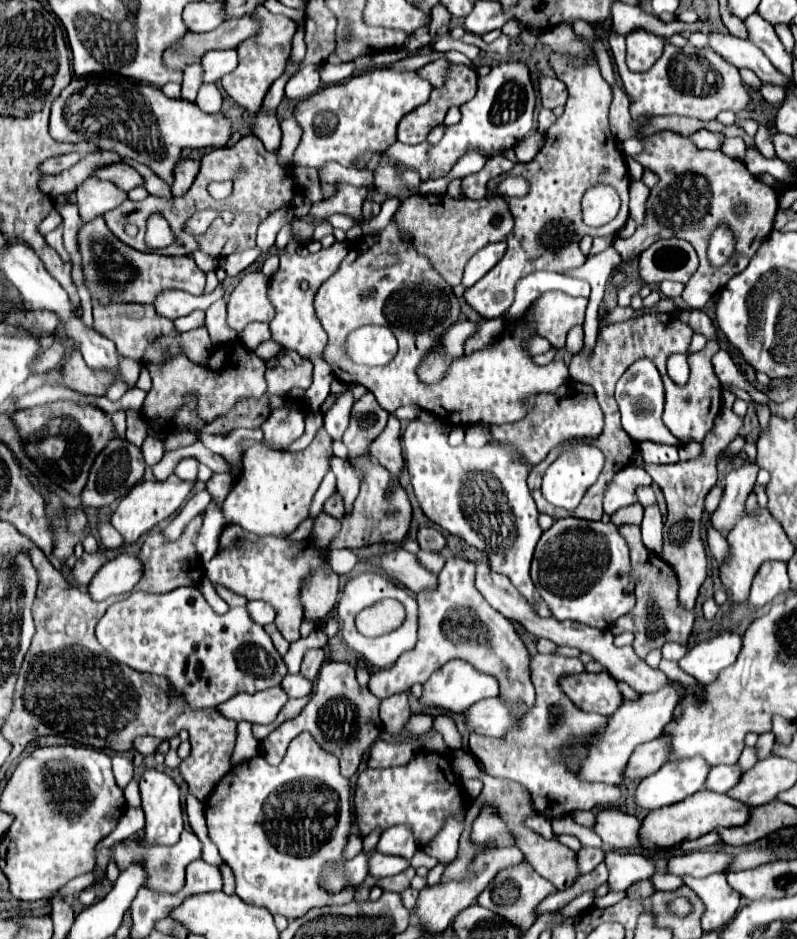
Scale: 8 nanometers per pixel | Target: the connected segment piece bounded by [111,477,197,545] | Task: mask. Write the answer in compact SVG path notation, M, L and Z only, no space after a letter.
M169 477L165 481L141 481L119 501L119 505L111 517L111 525L123 535L127 545L135 545L141 539L141 535L145 535L149 529L153 529L157 523L161 523L163 519L173 515L183 505L183 501L193 491L195 483L197 483L197 479L185 481L185 479L177 479L177 477Z

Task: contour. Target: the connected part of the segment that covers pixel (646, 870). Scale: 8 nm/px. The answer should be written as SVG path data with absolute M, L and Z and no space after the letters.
M607 849L605 865L609 869L609 891L625 891L639 879L647 879L655 873L655 865L639 853L621 853Z

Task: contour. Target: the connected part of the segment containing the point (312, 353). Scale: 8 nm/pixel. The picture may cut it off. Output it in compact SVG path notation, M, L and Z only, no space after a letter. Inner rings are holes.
M335 241L331 247L327 249L321 249L319 253L309 253L307 257L301 257L297 253L283 253L281 255L281 263L279 263L279 269L277 273L273 273L273 277L269 279L269 289L267 289L267 297L271 301L271 305L275 307L275 317L271 321L271 333L273 333L273 339L281 345L285 345L287 349L295 349L299 355L305 355L307 359L313 361L315 365L315 371L313 371L313 383L311 387L305 391L305 405L311 409L311 411L319 411L323 401L327 399L329 395L329 385L333 381L333 373L331 373L331 367L323 361L321 353L327 345L327 333L323 331L317 315L315 315L315 309L313 309L313 297L317 293L317 289L321 287L323 281L327 281L327 277L331 277L343 257L347 257L349 253L349 245L347 243L341 243L341 241ZM307 281L309 287L307 291L301 289L301 283Z

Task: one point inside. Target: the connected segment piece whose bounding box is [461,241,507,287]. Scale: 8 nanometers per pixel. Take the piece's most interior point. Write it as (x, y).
(481, 262)

